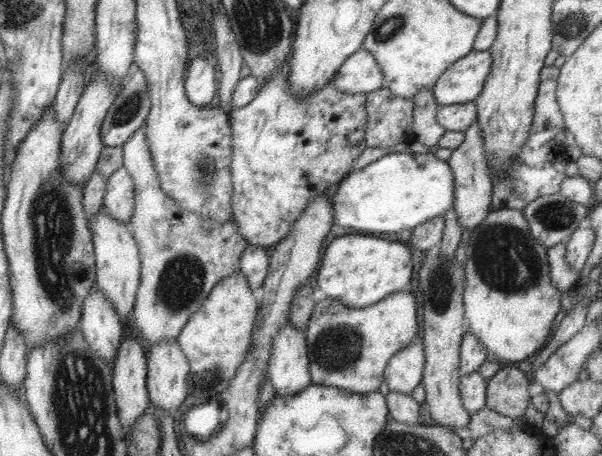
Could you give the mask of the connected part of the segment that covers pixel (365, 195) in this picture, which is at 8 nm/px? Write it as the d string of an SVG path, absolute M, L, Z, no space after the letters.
M392 152L358 171L351 171L332 191L334 224L364 233L413 230L428 219L444 217L454 206L454 174L447 161L431 152Z

